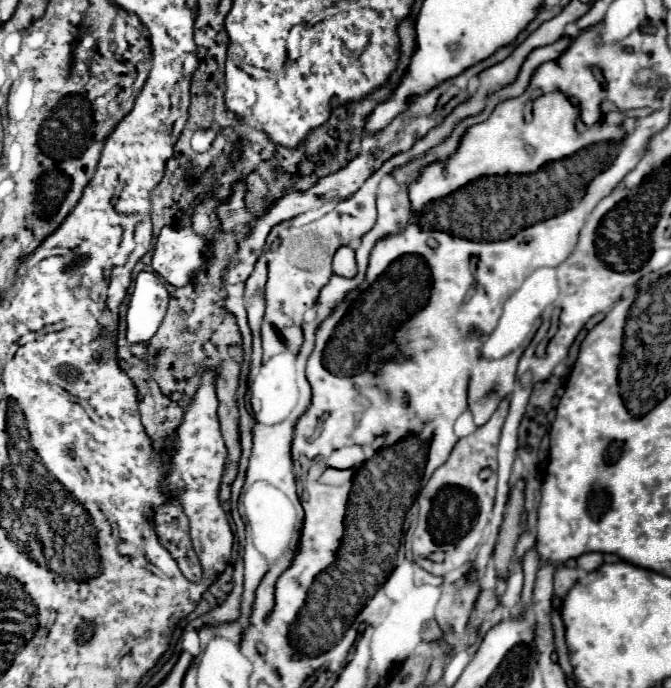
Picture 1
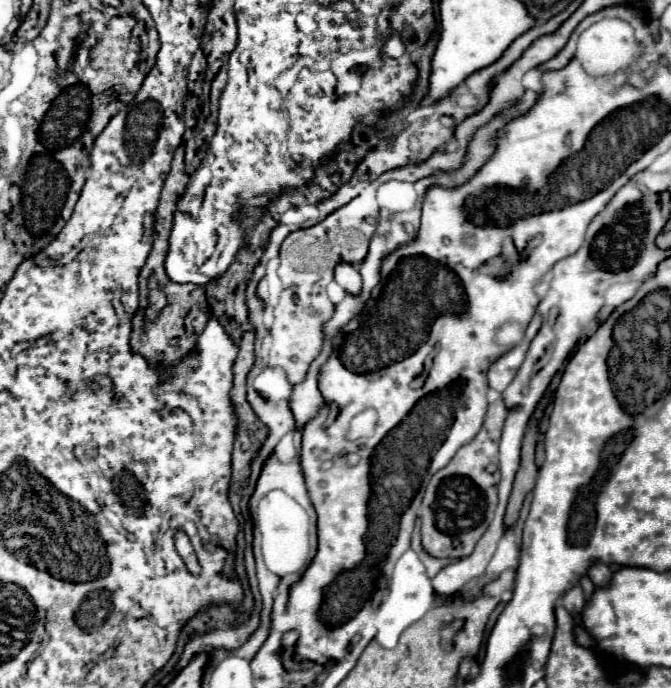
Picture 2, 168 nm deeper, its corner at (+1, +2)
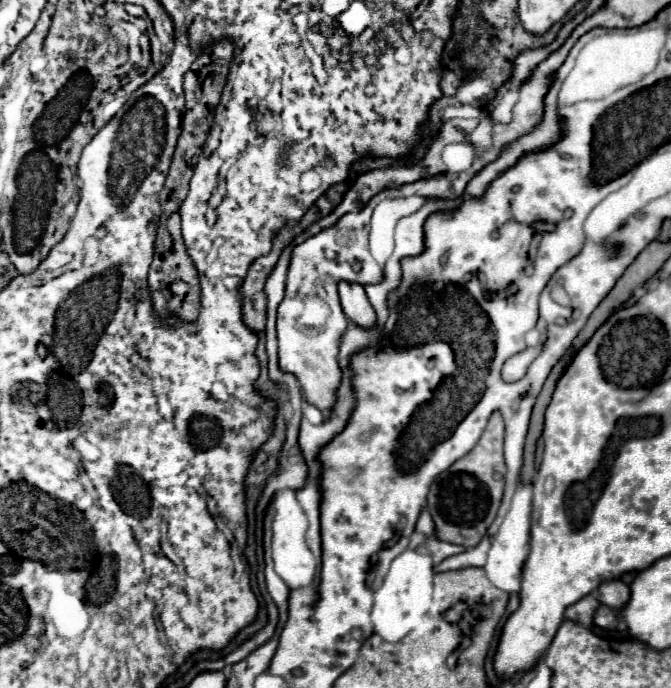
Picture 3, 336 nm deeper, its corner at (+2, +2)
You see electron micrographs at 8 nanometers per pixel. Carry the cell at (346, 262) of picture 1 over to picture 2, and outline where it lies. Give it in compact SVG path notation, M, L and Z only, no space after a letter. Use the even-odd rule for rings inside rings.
M337 265L335 269L335 281L349 293L349 295L359 295L361 293L361 275L353 265Z

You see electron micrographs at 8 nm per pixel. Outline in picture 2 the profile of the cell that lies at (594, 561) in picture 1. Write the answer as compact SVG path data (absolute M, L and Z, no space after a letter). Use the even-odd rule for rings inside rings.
M595 563L591 569L589 569L589 579L597 585L597 587L605 587L609 581L611 581L611 569L603 563Z

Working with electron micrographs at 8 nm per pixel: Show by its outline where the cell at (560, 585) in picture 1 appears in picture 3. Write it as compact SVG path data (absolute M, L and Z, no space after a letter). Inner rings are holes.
M586 595L580 601L576 601L574 605L570 605L564 615L566 615L566 619L570 619L574 623L590 627L592 625L592 615L594 615L596 607L598 607L598 599L594 595Z

